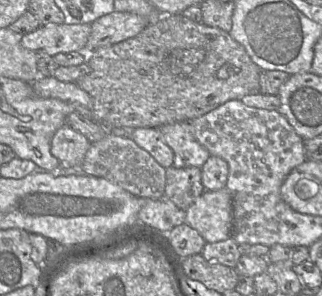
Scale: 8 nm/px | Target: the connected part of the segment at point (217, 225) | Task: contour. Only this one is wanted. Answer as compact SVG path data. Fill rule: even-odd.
M225 188L205 190L186 210L185 223L195 229L206 243L225 241L232 235L232 197Z

